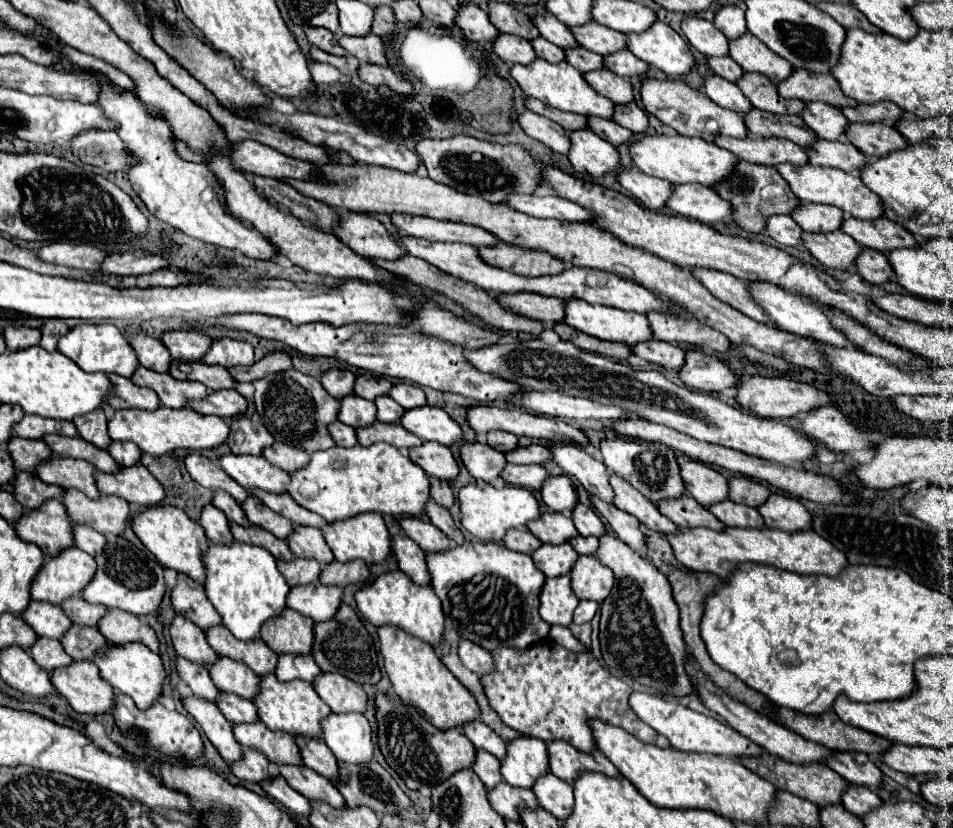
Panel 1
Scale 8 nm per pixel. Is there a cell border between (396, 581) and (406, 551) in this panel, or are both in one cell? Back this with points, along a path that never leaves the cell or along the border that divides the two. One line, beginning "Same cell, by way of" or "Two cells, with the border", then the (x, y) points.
Two cells, with the border (399, 569), (401, 569), (416, 585), (431, 586)

